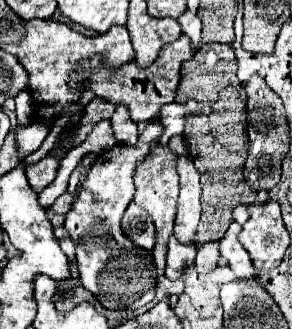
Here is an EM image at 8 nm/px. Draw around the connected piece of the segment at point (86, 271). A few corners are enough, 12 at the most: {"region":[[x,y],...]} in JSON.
{"region":[[161,108],[139,146],[99,154],[65,228],[81,284],[107,310],[155,298],[151,254],[121,216],[135,164],[181,134],[185,108]]}

